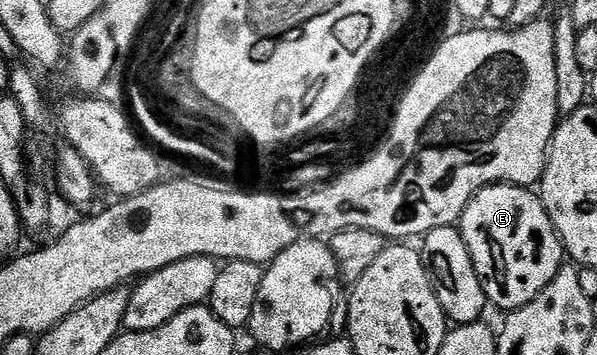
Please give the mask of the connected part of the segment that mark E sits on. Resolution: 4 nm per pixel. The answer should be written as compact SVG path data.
M494 183L481 187L469 198L466 209L460 215L458 230L470 249L484 296L493 308L501 307L504 313L517 311L522 305L534 301L534 297L538 297L538 293L542 293L542 289L554 281L566 259L564 245L546 213L544 202L535 190L524 185Z

